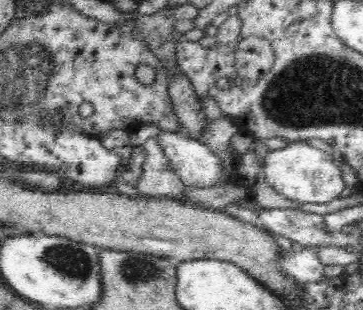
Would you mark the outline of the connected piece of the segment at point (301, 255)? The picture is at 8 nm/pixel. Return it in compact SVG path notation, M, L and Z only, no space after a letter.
M306 247L295 252L282 250L279 265L283 273L293 277L298 283L321 282L325 280L325 265L318 259L317 253L307 251Z

